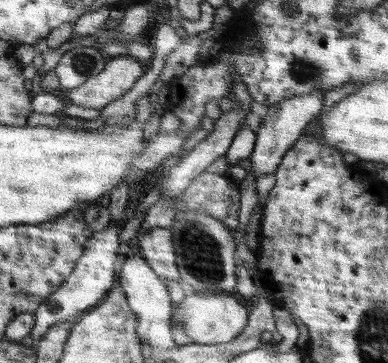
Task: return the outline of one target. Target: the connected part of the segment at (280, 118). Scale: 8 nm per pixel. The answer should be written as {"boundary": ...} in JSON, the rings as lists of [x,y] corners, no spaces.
{"boundary":[[[312,90],[309,94],[292,96],[279,104],[268,106],[264,121],[256,132],[255,146],[248,161],[252,164],[253,174],[254,172],[257,172],[257,174],[273,174],[275,172],[283,155],[295,144],[295,141],[322,111],[324,94],[325,90]]]}

